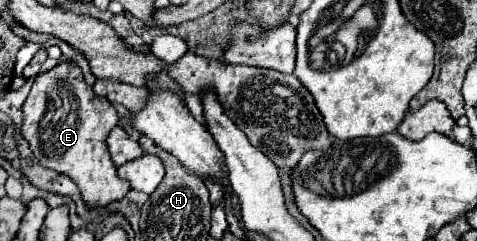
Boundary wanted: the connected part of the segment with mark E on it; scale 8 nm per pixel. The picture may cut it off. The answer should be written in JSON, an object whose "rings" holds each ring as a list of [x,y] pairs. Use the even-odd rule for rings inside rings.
{"rings":[[[66,61],[40,73],[22,105],[22,113],[22,135],[28,139],[36,159],[44,167],[72,177],[88,205],[108,205],[110,201],[126,195],[130,183],[126,183],[126,179],[118,179],[118,167],[114,167],[106,147],[108,133],[120,121],[118,111],[110,101],[106,101],[106,97],[98,97],[92,91],[76,63]]]}

